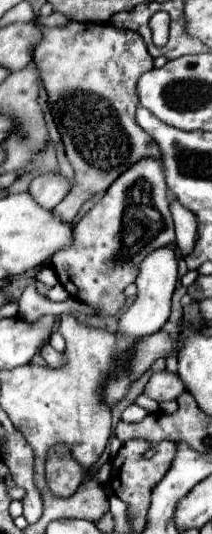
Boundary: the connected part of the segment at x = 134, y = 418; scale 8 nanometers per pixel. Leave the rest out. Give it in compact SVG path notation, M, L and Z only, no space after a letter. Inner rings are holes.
M132 404L132 406L128 406L128 408L124 410L122 420L124 420L124 422L140 422L140 420L144 420L148 414L150 414L148 410L140 408L138 404Z

